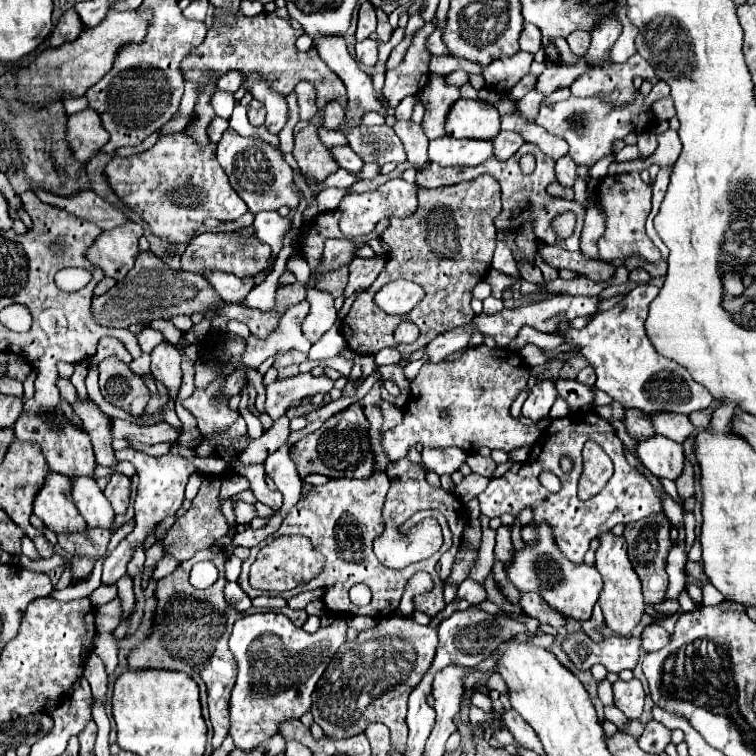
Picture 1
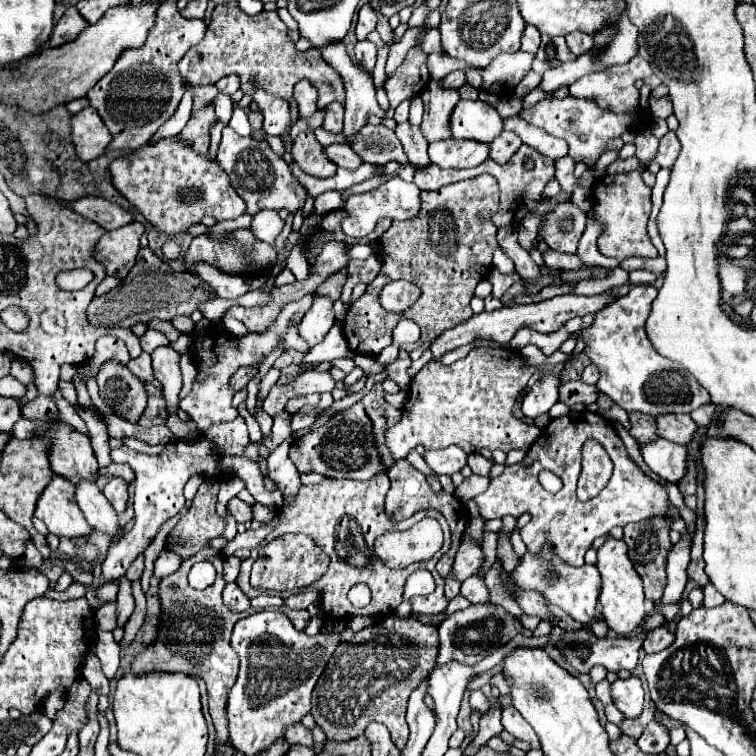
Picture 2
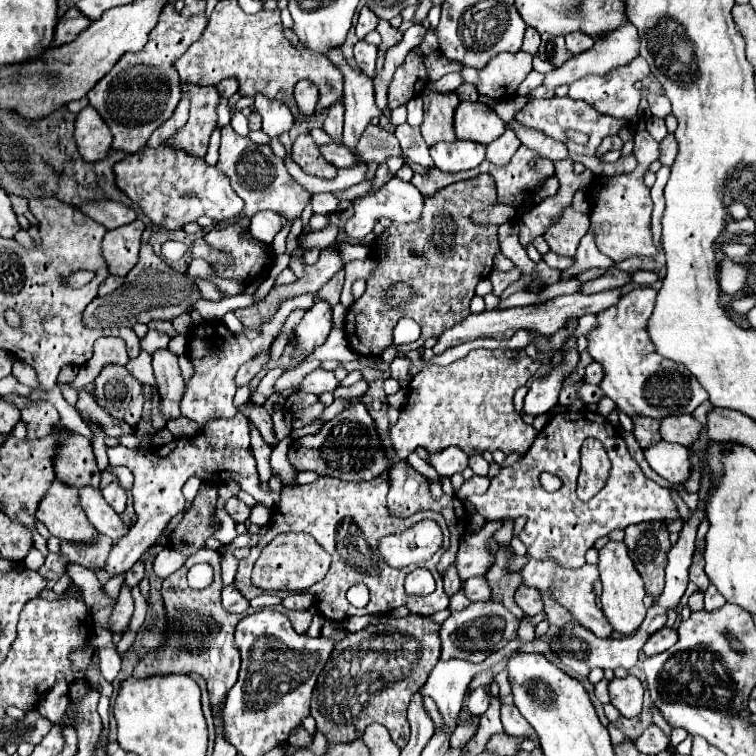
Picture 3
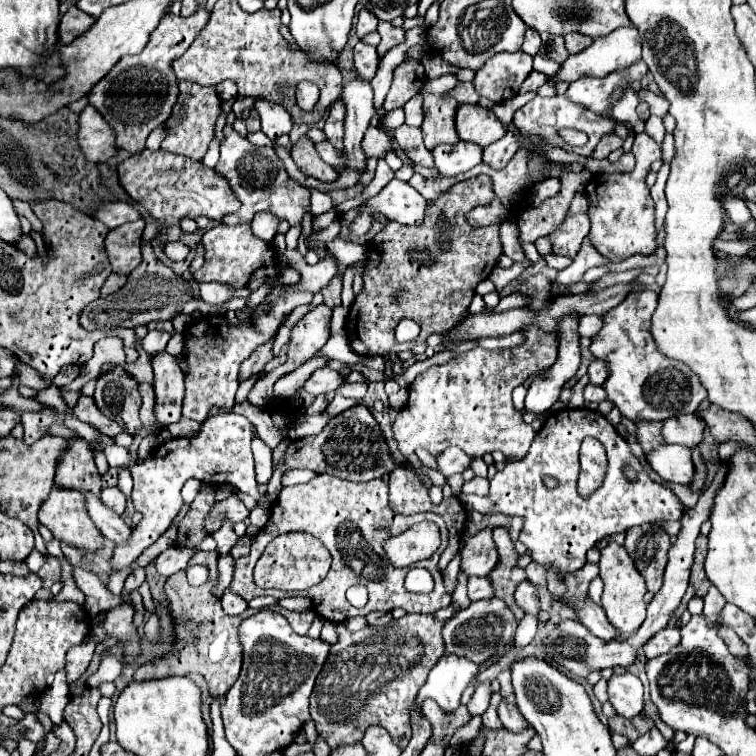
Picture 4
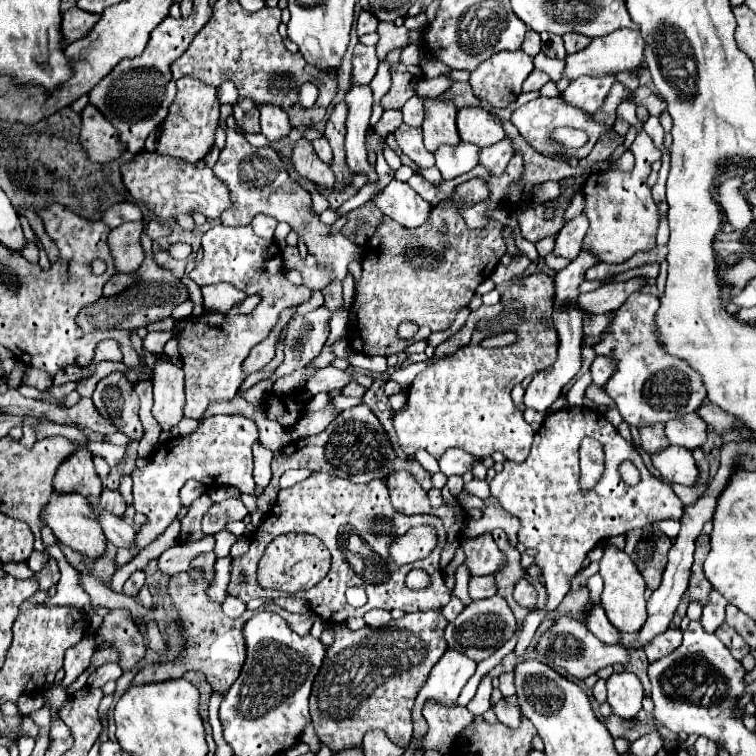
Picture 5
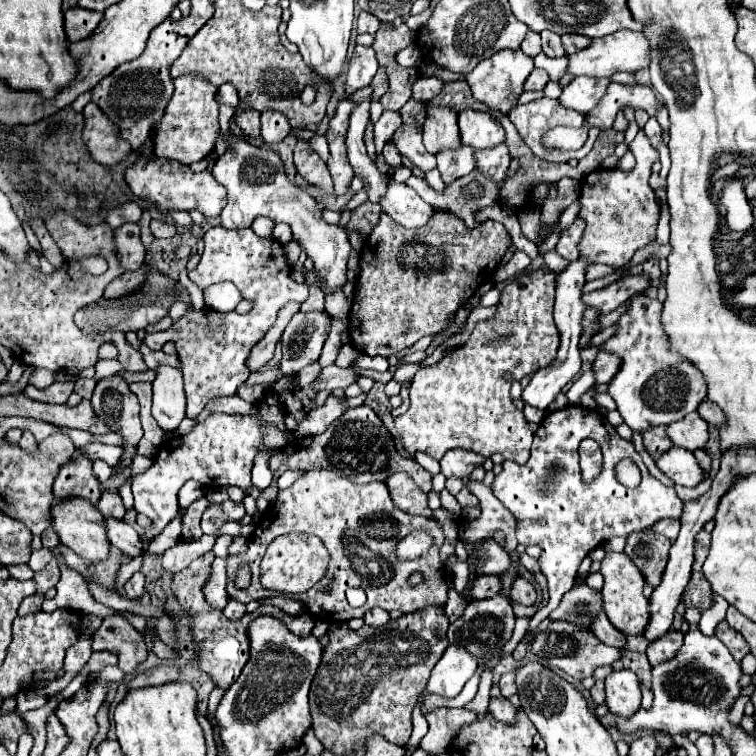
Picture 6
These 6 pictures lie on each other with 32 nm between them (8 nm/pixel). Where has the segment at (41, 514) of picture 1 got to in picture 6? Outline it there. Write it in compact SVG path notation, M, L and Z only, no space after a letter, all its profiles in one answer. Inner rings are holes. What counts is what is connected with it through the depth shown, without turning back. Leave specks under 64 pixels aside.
M66 498L66 500L56 500L50 506L50 526L56 530L60 542L68 548L72 548L78 556L82 556L88 562L100 562L106 560L108 556L108 538L106 538L106 530L102 524L102 514L92 506L90 500L84 498Z

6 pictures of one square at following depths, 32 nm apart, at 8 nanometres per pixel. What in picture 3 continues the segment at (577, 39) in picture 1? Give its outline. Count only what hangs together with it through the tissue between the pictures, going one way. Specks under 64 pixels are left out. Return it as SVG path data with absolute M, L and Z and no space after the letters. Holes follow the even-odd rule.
M572 32L566 36L566 48L572 54L582 54L586 50L590 50L590 46L594 46L594 38L588 34L580 34L580 32Z

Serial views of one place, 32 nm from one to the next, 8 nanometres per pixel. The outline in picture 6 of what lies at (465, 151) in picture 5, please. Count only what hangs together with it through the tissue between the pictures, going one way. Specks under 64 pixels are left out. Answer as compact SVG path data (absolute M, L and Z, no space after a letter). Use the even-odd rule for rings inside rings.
M462 144L458 150L442 150L442 154L436 154L438 160L438 170L442 174L442 180L450 184L452 180L468 174L476 166L474 158L474 148Z

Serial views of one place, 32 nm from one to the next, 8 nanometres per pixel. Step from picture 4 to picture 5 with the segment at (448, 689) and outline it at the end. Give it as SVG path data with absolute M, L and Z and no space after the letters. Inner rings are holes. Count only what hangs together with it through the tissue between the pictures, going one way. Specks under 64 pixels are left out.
M446 650L446 654L436 662L426 684L422 686L420 694L416 697L412 708L413 735L411 741L427 732L427 722L423 721L422 715L419 715L425 701L432 699L446 708L454 708L462 688L474 676L474 672L476 672L474 660L470 660L468 656L456 650Z

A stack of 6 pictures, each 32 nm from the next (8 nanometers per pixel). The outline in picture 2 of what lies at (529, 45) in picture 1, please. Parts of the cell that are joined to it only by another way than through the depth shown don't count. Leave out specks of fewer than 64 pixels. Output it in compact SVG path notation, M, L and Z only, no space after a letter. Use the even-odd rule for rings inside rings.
M526 26L524 28L524 34L522 34L522 50L524 52L530 52L530 54L536 54L540 46L540 32L536 26Z

